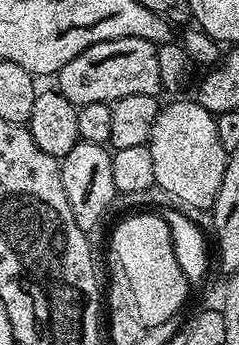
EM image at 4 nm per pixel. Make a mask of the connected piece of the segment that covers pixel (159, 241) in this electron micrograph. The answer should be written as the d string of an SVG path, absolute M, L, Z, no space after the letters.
M133 214L125 218L113 230L113 254L116 265L127 272L127 284L135 296L139 308L139 320L146 328L163 324L163 320L178 317L189 298L191 284L175 260L175 248L171 244L171 232L164 217L158 214Z

